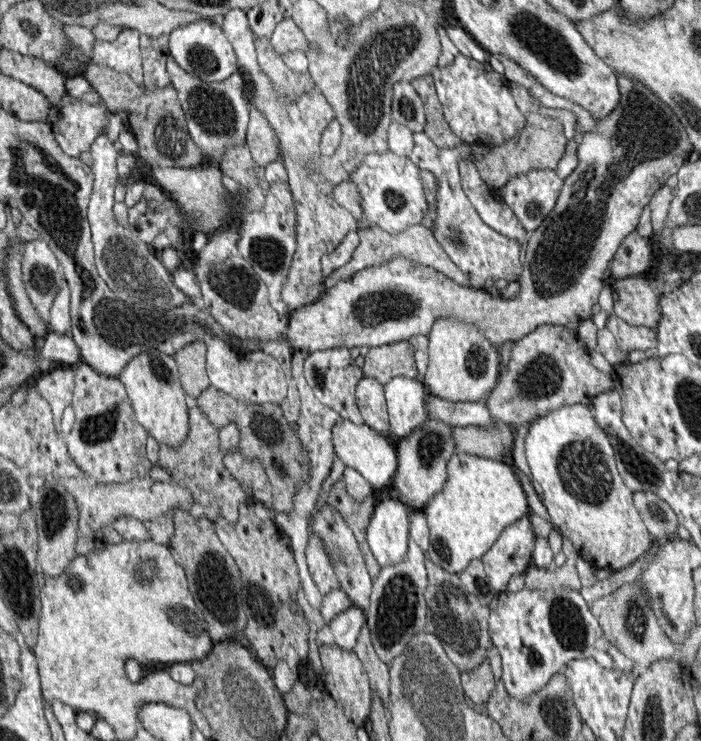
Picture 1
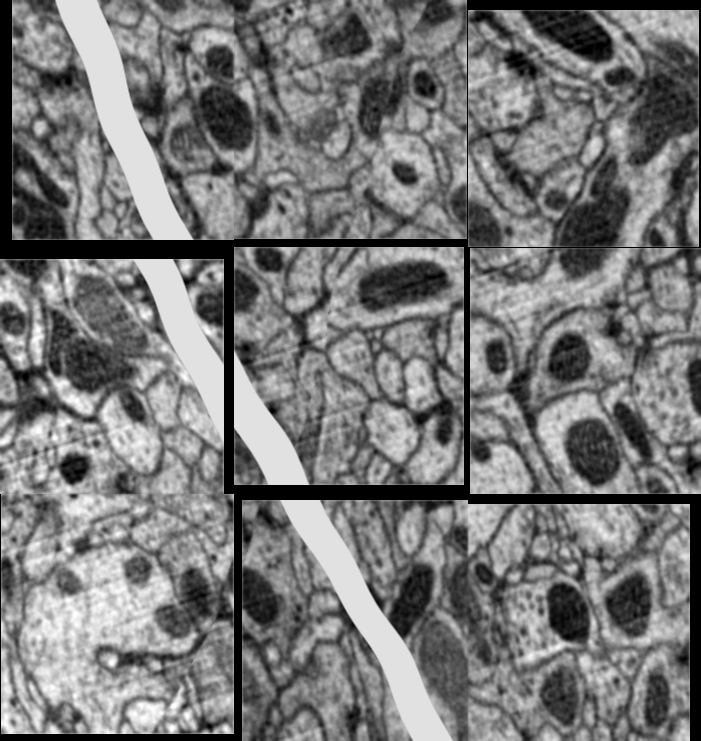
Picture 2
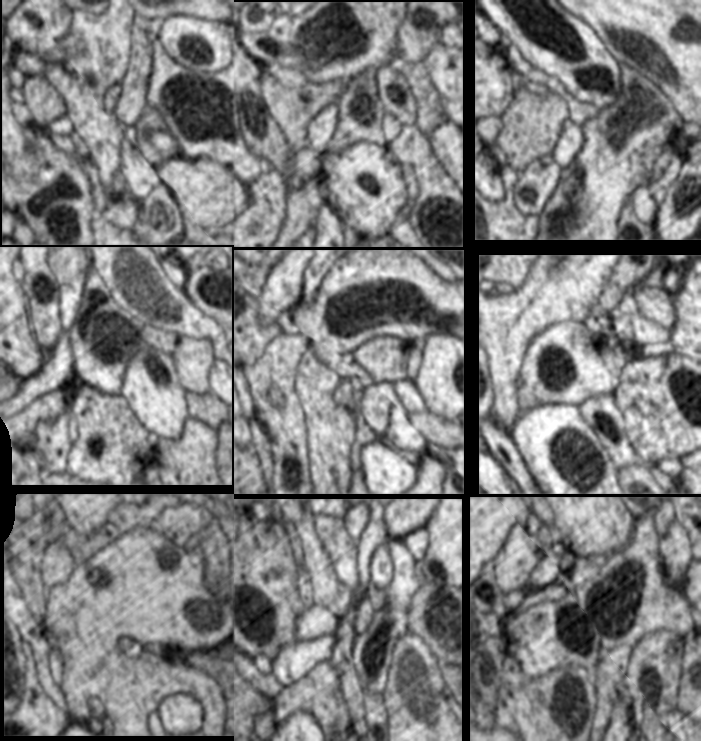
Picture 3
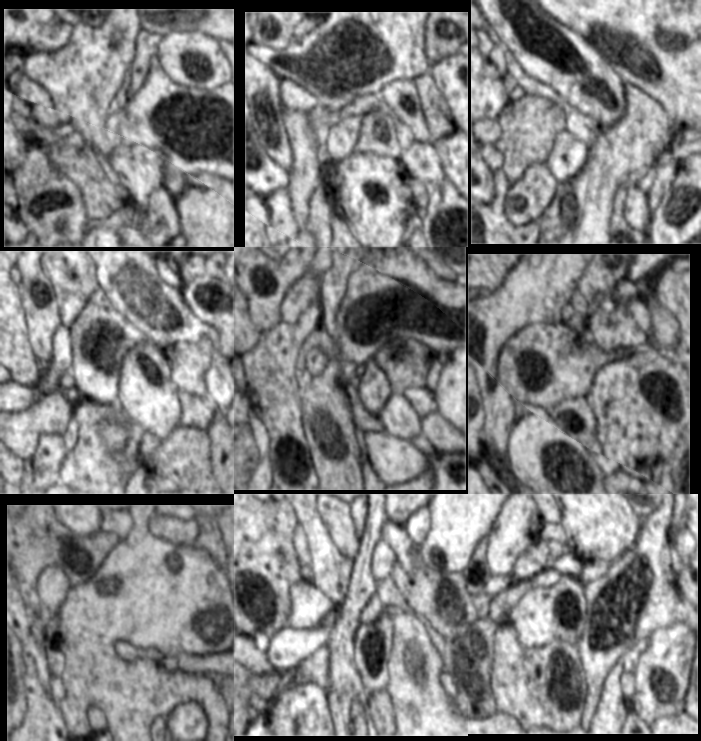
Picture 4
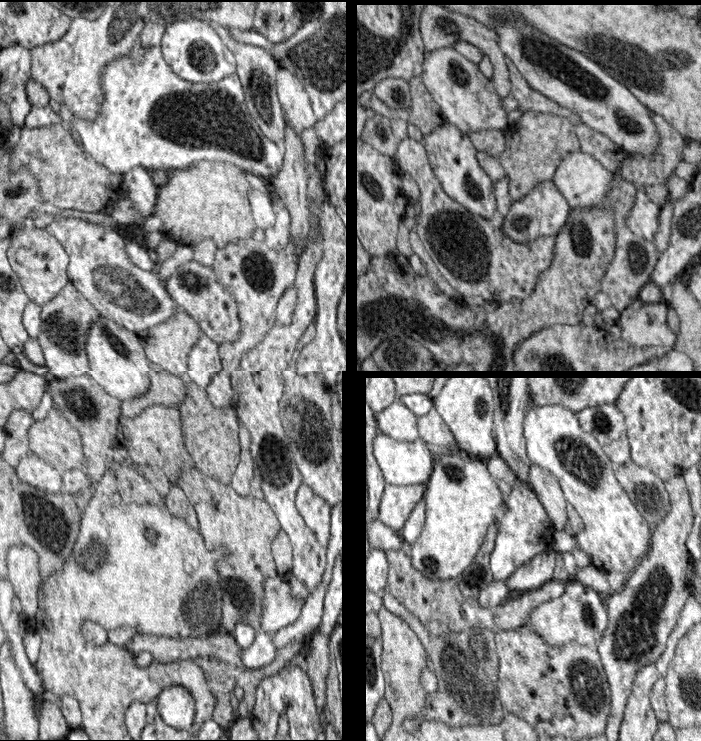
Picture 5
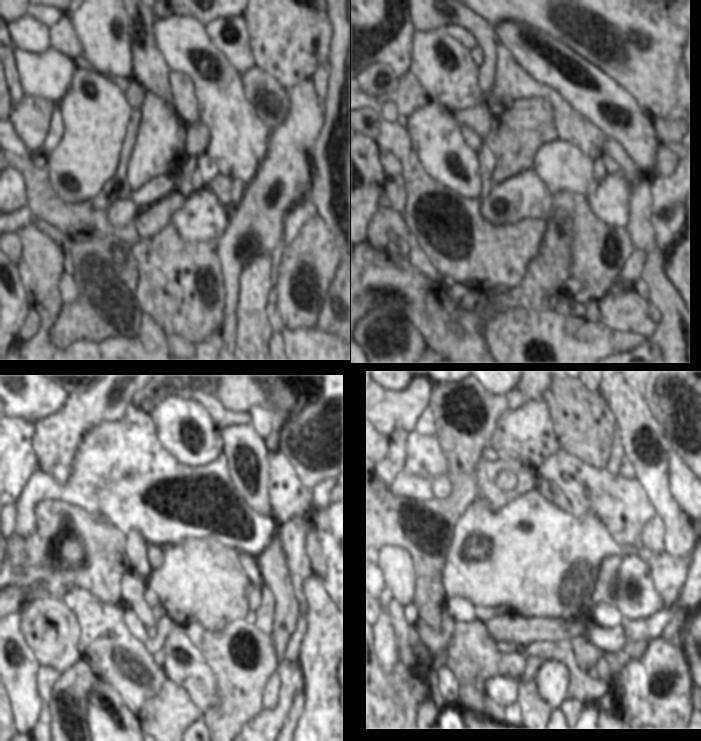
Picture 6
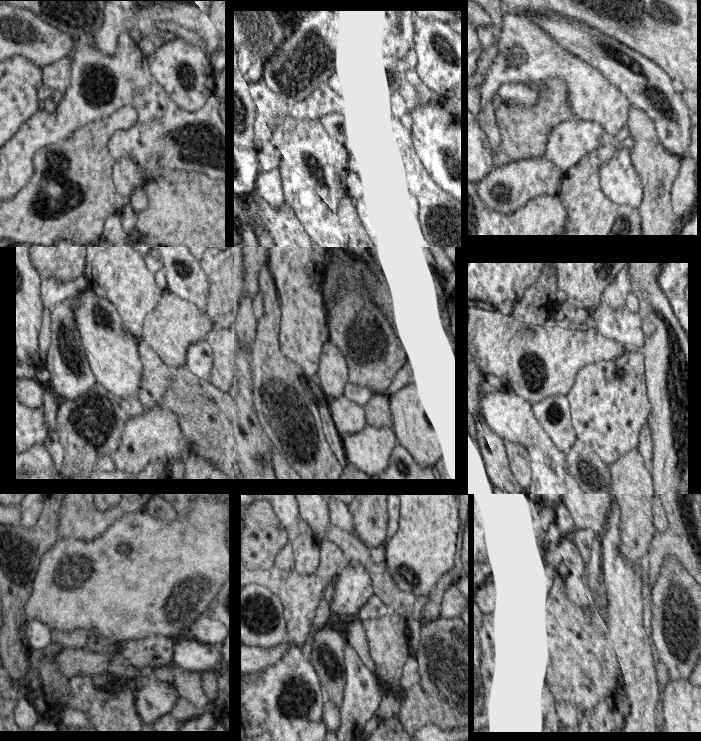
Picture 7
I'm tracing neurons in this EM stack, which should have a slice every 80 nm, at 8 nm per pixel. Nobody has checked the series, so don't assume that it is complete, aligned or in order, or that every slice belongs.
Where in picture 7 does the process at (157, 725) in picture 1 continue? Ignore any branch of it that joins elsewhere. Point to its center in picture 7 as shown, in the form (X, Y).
(156, 699)

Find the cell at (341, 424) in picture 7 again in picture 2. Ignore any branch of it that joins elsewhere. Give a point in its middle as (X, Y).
(422, 394)

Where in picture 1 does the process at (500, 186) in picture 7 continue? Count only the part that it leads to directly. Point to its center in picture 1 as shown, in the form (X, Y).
(532, 195)

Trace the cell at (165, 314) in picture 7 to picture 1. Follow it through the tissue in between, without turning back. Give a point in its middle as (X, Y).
(191, 359)

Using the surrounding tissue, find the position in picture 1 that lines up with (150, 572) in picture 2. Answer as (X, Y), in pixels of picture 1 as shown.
(163, 566)

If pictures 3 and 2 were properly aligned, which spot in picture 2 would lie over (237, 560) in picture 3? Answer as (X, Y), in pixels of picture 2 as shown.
(220, 556)

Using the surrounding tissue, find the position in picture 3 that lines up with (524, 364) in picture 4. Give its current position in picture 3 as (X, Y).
(547, 360)

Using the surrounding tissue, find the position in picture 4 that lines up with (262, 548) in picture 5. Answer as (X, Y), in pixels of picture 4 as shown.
(277, 545)

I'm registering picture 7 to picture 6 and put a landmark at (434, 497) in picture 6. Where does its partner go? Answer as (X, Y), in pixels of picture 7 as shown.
(30, 521)

